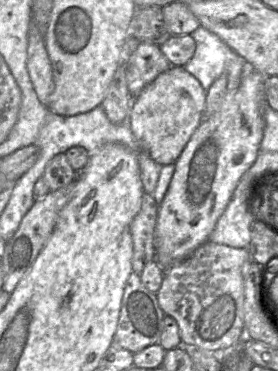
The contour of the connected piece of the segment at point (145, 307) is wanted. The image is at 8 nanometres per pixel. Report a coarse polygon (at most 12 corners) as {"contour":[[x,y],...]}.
{"contour":[[132,272],[112,347],[131,353],[159,342],[164,313]]}

